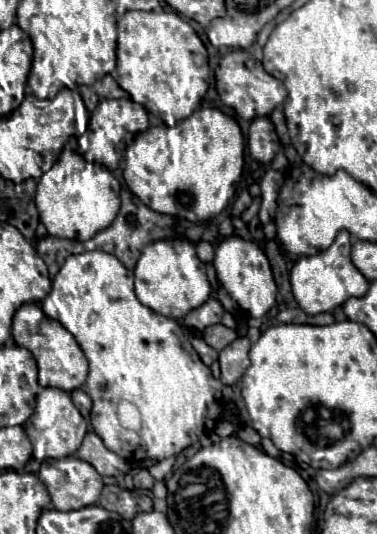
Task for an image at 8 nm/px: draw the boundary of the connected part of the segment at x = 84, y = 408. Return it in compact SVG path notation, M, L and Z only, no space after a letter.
M73 390L71 392L71 398L73 398L73 404L77 406L77 410L83 414L85 420L89 420L89 412L91 412L91 398L83 392L83 390Z

